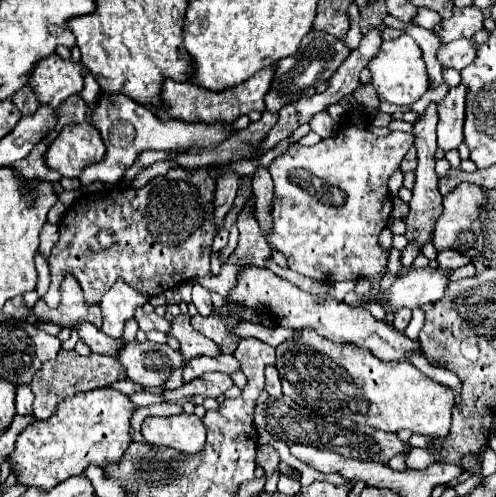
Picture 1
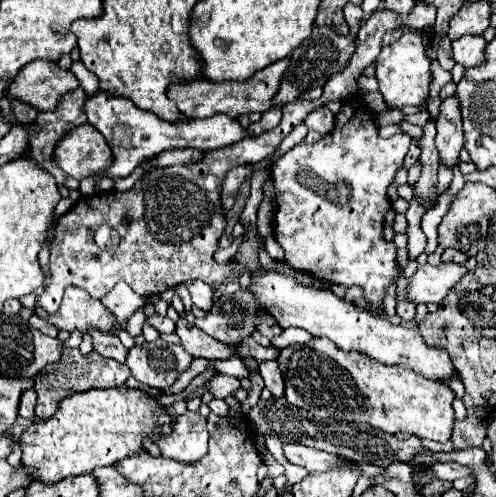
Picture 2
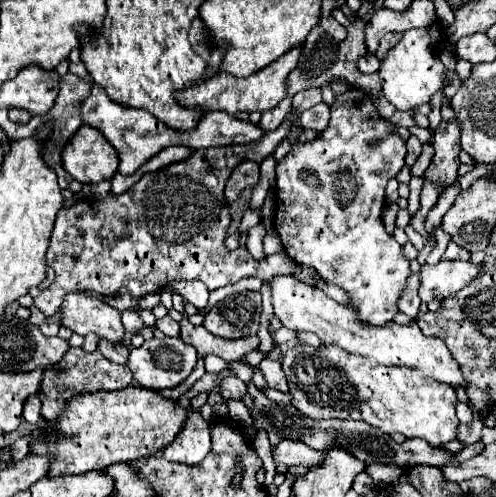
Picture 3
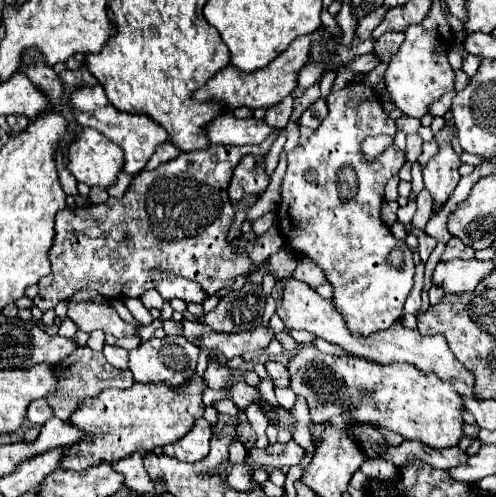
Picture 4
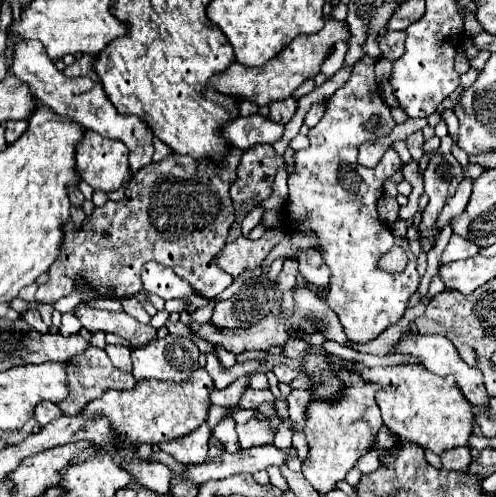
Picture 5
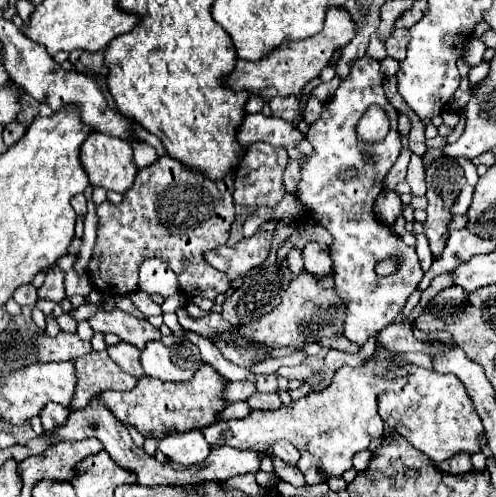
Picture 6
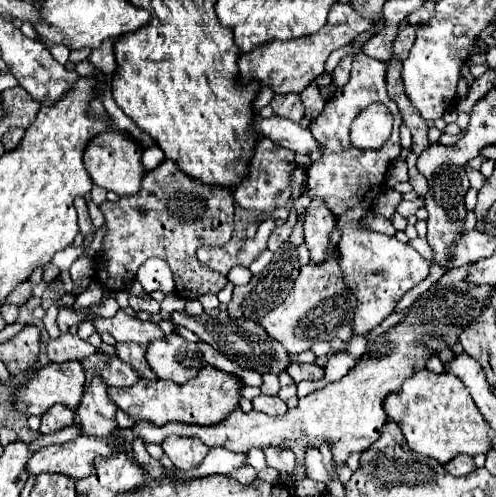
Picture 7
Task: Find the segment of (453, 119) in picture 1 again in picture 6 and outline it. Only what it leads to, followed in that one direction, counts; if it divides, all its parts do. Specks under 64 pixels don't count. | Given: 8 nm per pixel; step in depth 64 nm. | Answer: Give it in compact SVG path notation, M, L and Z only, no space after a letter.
M438 158L426 170L428 216L424 222L424 234L430 242L430 250L434 256L440 256L444 250L444 244L448 240L446 224L452 218L450 208L464 184L466 184L464 170L456 160Z

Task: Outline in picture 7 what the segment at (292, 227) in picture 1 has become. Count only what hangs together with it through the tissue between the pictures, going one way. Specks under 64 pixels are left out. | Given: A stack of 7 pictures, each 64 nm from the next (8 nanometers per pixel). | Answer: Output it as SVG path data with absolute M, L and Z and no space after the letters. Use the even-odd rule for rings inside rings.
M364 52L354 56L352 74L346 84L346 88L338 88L336 94L326 102L322 114L312 120L310 132L320 144L322 156L312 162L306 170L306 194L314 200L324 200L326 208L332 212L336 224L334 228L342 232L342 238L336 244L340 268L344 274L344 284L350 294L358 300L352 320L352 332L354 336L368 334L378 324L382 324L384 318L388 318L396 304L402 300L402 296L422 282L428 276L430 264L410 246L396 240L396 236L384 236L370 230L362 230L362 218L372 208L374 198L382 192L384 176L388 166L400 156L400 128L402 116L398 112L398 106L388 98L386 94L386 64L380 60L374 60L366 56ZM372 102L382 102L388 106L388 110L394 116L394 128L392 136L386 140L384 148L378 150L360 150L352 148L350 144L350 124L352 120ZM374 270L382 270L382 274L376 274Z

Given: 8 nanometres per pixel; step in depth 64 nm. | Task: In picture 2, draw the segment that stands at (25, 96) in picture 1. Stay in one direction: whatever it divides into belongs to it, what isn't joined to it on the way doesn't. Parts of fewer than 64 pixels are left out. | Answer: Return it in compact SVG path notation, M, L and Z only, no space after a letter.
M12 100L12 110L14 110L14 114L16 114L16 118L18 118L20 124L32 122L38 116L38 110L34 106L22 102L22 100Z

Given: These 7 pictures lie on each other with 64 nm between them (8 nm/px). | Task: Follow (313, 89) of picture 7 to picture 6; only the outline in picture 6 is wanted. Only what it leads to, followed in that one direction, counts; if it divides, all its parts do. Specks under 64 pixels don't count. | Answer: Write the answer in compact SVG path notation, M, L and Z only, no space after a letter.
M310 98L308 100L308 106L306 106L306 114L304 114L304 120L308 122L308 124L314 124L318 118L320 118L320 112L322 112L322 102L320 100L316 100L316 98Z

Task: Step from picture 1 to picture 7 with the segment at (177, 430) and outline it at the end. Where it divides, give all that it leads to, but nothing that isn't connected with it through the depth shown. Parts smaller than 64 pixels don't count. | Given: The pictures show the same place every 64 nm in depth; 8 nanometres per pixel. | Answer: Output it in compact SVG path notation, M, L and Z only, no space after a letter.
M168 436L162 442L162 450L180 470L190 470L198 466L208 454L208 446L196 436Z

